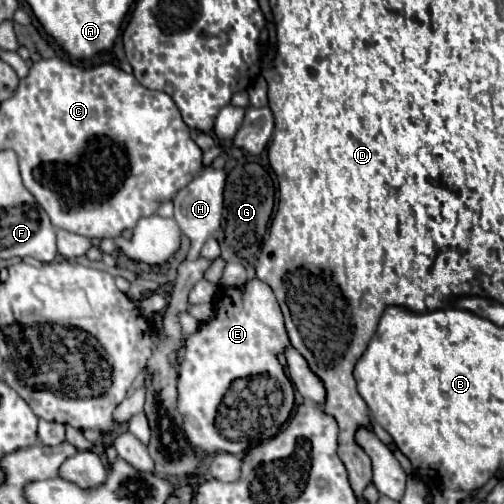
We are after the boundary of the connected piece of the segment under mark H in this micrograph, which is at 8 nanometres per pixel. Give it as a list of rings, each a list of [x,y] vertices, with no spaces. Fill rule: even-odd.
[[[206,167],[202,175],[192,179],[174,199],[174,219],[180,225],[182,233],[192,241],[192,251],[200,251],[206,239],[220,227],[222,221],[222,193],[224,193],[224,175],[222,169]]]

